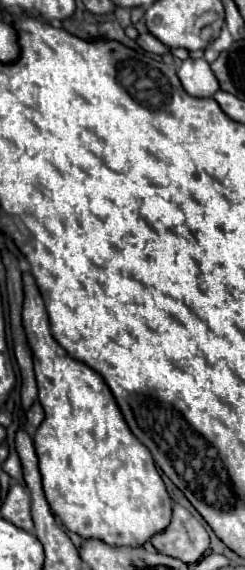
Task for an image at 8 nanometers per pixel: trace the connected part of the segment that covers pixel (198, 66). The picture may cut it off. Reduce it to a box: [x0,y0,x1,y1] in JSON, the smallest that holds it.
[178,58,220,98]

